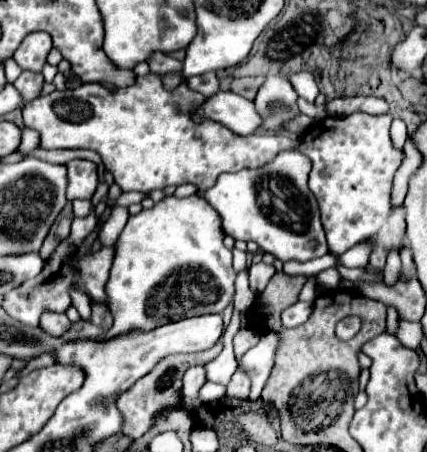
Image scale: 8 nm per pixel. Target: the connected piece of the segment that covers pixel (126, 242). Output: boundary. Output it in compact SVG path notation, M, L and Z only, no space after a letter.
M191 195L191 197L185 197L185 199L177 199L177 197L165 197L163 201L155 203L151 209L143 209L139 211L137 215L129 217L123 233L119 235L117 243L115 243L115 259L113 259L113 267L111 267L111 275L109 275L109 281L105 285L105 293L107 293L107 307L113 315L113 325L107 333L103 333L101 337L97 337L97 341L101 339L115 339L117 335L125 335L125 333L131 333L131 331L151 331L151 329L157 329L165 323L173 323L173 321L179 321L179 319L187 319L187 317L195 317L195 315L205 315L205 313L221 313L225 309L225 305L233 299L233 283L235 283L235 271L231 267L231 251L225 249L223 245L223 227L221 227L221 217L217 215L217 211L213 211L213 207L209 207L209 203L205 203L205 199L197 197L197 195Z

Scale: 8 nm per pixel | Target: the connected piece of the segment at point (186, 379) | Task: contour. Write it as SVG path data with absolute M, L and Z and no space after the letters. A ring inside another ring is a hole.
M199 365L187 367L187 371L183 375L183 395L185 397L195 397L203 383L205 383L205 369L199 367Z

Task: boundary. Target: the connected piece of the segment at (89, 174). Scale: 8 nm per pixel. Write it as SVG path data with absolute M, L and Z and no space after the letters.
M69 161L67 165L67 177L69 177L69 185L67 185L67 199L91 199L95 187L97 187L97 165L91 161Z

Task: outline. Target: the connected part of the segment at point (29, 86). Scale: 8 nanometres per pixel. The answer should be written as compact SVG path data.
M23 71L23 73L19 75L19 79L17 79L13 85L15 85L15 89L21 93L23 105L25 105L25 103L29 103L29 101L33 101L33 99L37 99L37 97L41 95L43 83L45 83L45 79L43 79L41 73Z

